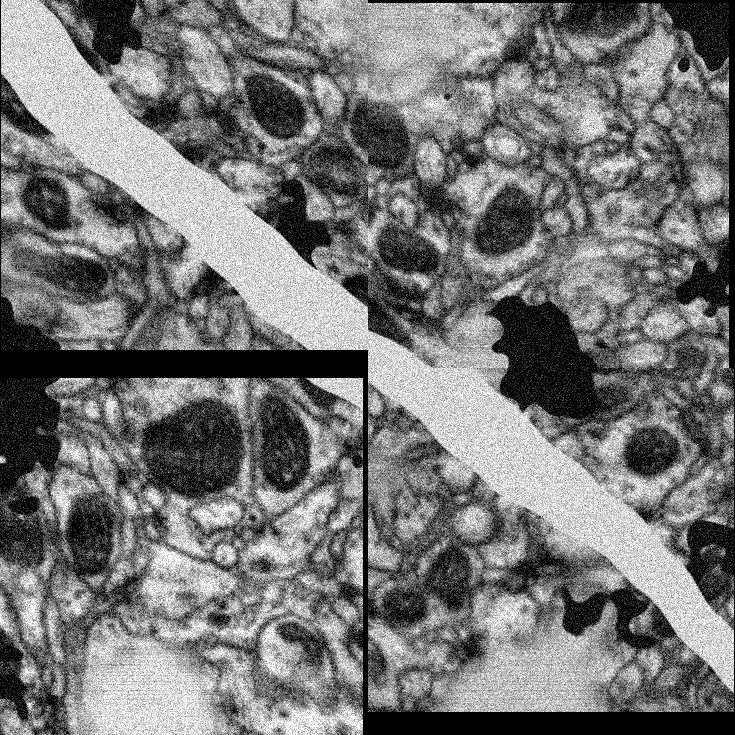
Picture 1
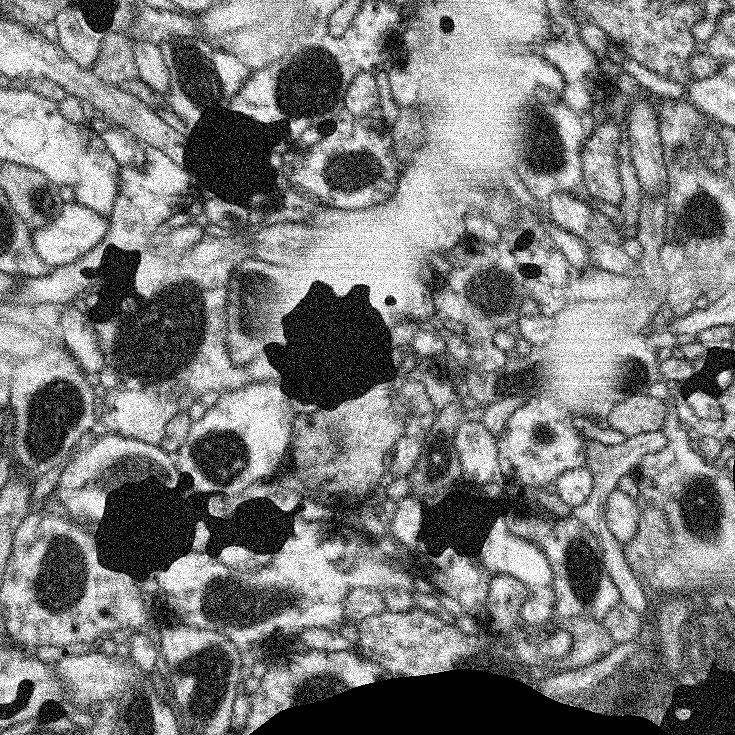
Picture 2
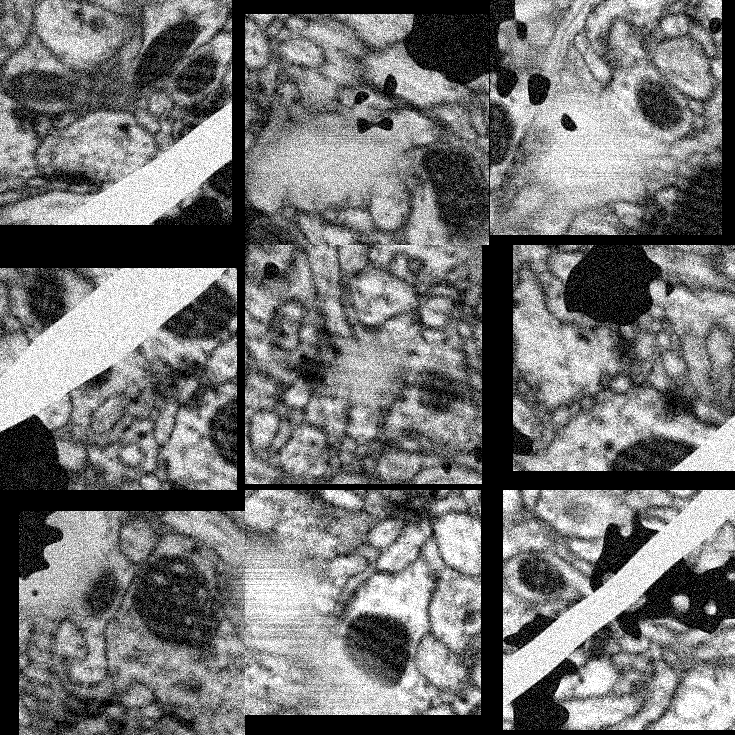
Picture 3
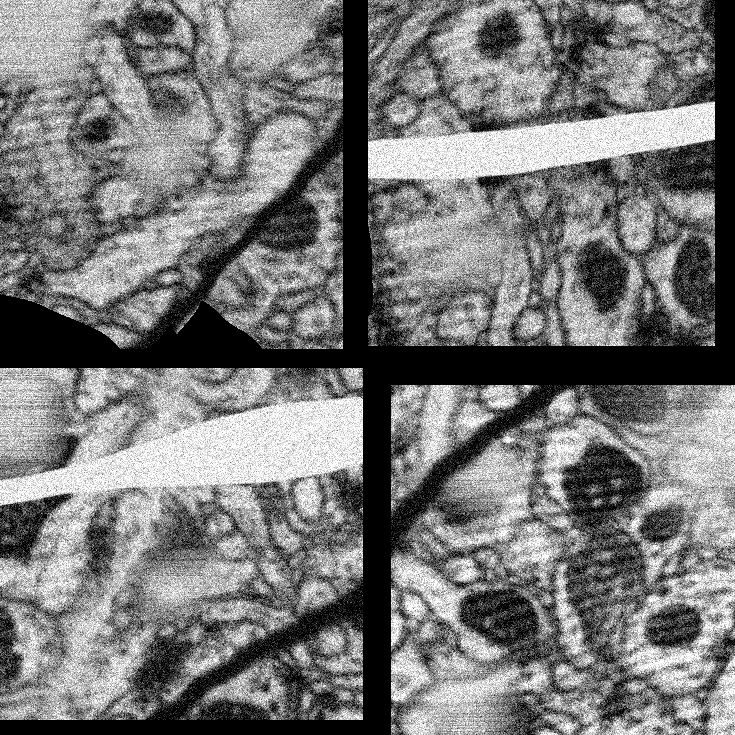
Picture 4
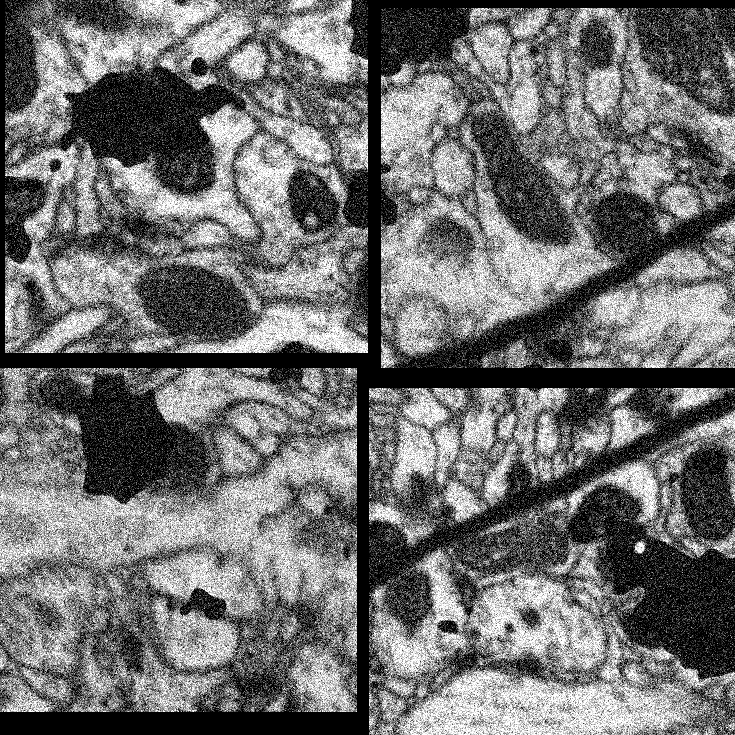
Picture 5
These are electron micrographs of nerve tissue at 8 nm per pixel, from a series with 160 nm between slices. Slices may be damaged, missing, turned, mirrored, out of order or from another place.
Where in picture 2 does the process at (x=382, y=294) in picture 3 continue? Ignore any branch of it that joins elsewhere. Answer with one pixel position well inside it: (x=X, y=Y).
(x=67, y=239)

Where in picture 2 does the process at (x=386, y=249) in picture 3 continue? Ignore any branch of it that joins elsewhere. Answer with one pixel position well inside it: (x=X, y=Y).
(x=18, y=126)

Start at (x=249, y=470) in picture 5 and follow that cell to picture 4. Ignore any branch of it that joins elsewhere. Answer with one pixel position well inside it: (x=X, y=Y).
(x=152, y=62)

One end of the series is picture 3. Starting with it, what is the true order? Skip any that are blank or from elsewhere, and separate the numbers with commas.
3, 5, 4, 2, 1

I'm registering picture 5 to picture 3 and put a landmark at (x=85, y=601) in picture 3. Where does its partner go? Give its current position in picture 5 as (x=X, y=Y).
(x=583, y=26)

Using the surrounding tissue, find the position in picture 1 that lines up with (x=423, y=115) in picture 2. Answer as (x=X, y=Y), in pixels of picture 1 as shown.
(x=487, y=213)

